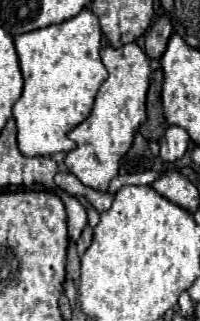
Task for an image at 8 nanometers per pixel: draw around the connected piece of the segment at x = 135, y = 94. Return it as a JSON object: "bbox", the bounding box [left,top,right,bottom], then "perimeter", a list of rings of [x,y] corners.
{"bbox":[64,43,150,193],"perimeter":[[[128,43],[120,49],[104,47],[100,55],[110,75],[102,83],[90,115],[68,133],[68,139],[76,143],[76,149],[66,153],[64,163],[70,169],[70,173],[80,179],[80,183],[84,183],[90,189],[106,193],[110,181],[118,175],[120,159],[130,149],[134,133],[146,119],[144,103],[150,81],[150,61],[136,43]]]}

